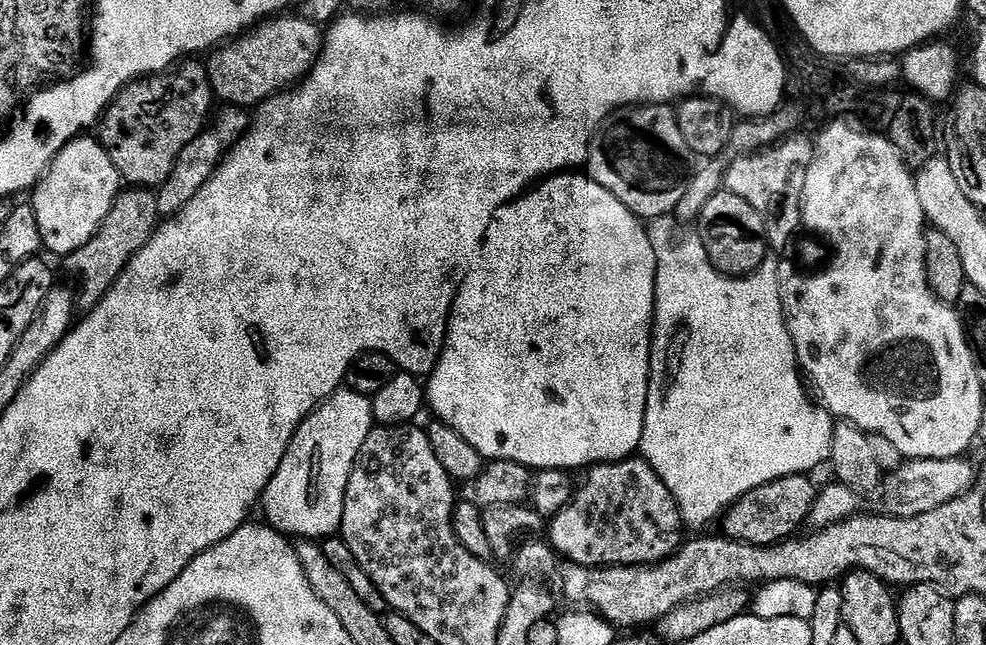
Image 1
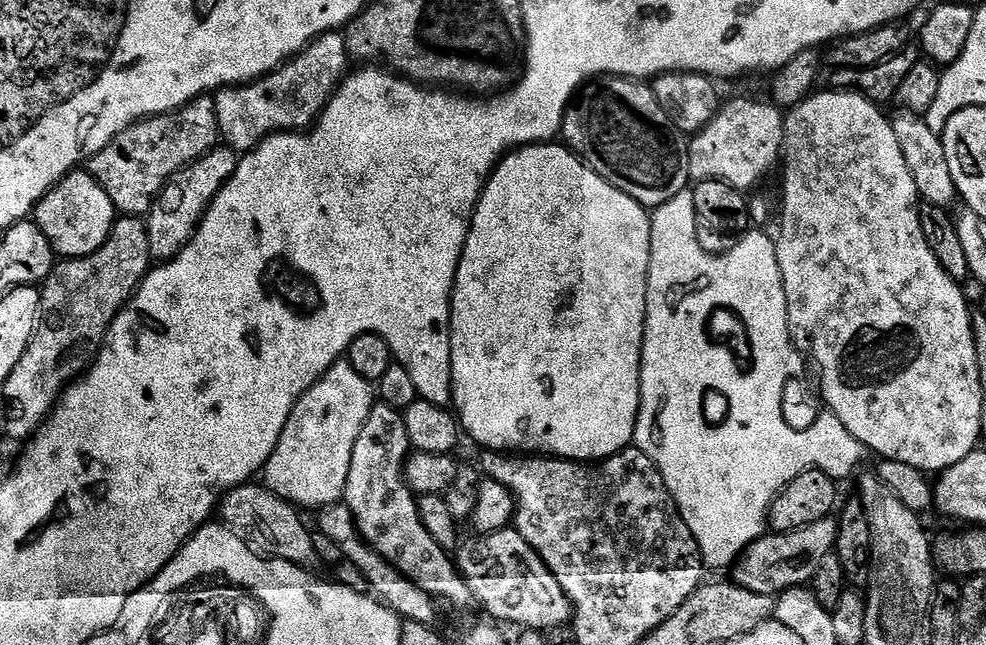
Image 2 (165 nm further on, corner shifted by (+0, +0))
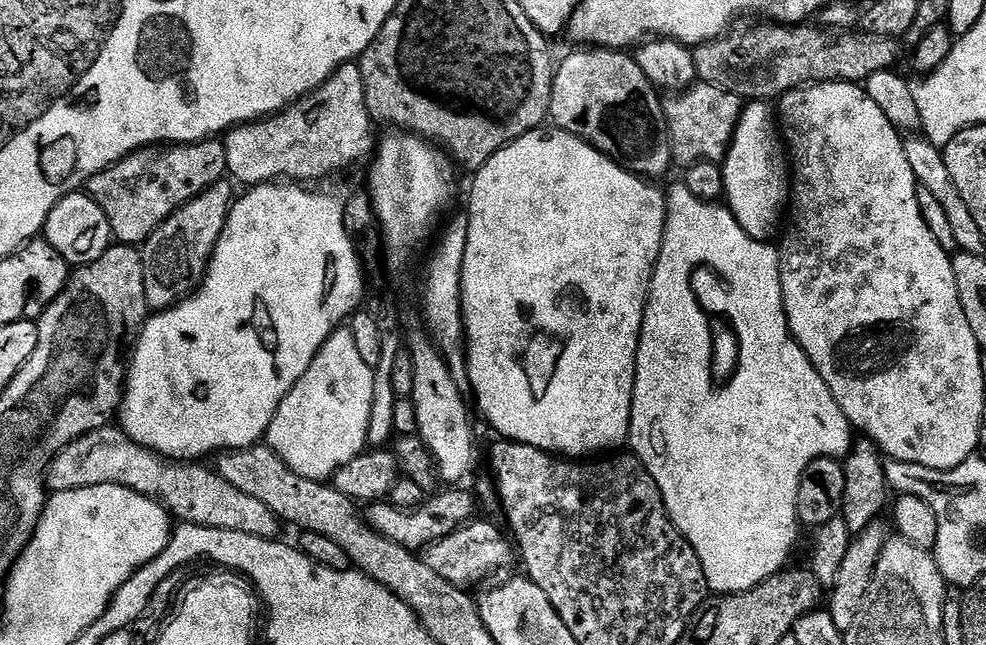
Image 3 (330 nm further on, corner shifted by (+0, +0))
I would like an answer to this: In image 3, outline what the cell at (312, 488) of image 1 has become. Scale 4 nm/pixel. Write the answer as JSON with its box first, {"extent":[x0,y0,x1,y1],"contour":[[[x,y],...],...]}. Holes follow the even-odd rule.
{"extent":[266,326,374,482],"contour":[[[340,326],[332,331],[330,338],[318,350],[310,368],[282,398],[278,410],[268,427],[266,437],[267,447],[290,466],[302,478],[310,478],[321,482],[327,481],[336,475],[336,471],[346,462],[365,451],[368,444],[368,427],[370,426],[370,406],[374,402],[374,370],[366,366],[366,362],[358,355],[358,346],[354,343],[354,334],[351,327]]]}

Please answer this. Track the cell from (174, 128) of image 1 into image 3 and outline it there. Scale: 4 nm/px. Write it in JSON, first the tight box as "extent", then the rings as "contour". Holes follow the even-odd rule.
{"extent":[88,139,226,246],"contour":[[[223,139],[200,140],[196,144],[169,144],[140,148],[88,179],[88,195],[102,206],[106,222],[119,243],[142,246],[186,202],[198,198],[210,186],[225,179],[226,150]]]}

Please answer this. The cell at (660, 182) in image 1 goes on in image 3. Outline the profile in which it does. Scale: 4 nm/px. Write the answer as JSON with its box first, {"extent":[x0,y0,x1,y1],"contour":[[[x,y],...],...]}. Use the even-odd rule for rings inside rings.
{"extent":[548,46,674,181],"contour":[[[595,46],[576,51],[580,52],[570,53],[555,65],[548,111],[551,123],[582,138],[628,172],[659,181],[659,176],[674,168],[661,93],[642,74],[635,55],[627,51]]]}

